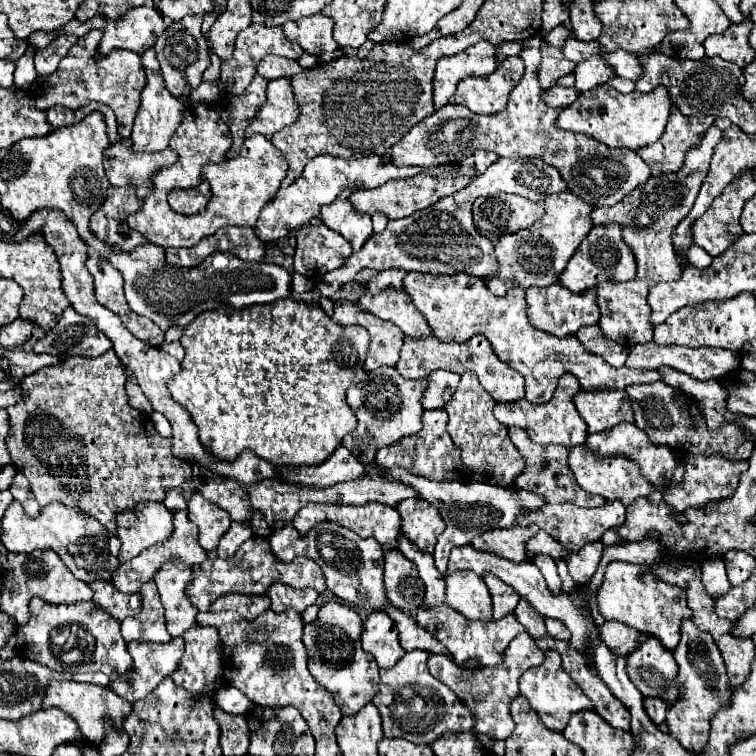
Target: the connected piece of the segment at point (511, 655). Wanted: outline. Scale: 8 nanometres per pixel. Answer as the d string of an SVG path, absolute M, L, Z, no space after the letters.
M523 632L521 636L517 636L517 640L513 640L513 644L509 644L509 648L505 650L505 664L501 668L481 668L481 670L465 670L465 668L457 668L457 664L453 664L453 660L449 660L449 656L443 654L435 654L429 658L429 672L441 680L443 684L447 684L461 702L465 702L471 712L477 716L477 724L475 724L475 732L487 734L493 740L505 740L507 736L511 736L515 724L511 718L511 702L519 696L519 688L517 688L517 680L521 678L521 674L531 668L531 666L539 666L545 660L545 652L541 652L535 646L535 640Z

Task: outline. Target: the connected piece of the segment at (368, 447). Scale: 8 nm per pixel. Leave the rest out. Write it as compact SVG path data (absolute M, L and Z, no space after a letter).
M381 366L367 374L363 382L347 390L347 402L355 412L359 424L357 428L343 438L343 446L357 458L361 464L373 462L375 450L397 442L401 436L409 436L421 430L423 406L421 398L427 390L429 380L409 380L403 378L397 368Z

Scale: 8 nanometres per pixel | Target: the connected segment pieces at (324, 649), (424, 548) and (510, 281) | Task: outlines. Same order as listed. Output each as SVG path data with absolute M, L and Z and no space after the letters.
M325 602L317 618L307 624L303 632L303 644L309 652L309 670L313 678L333 694L343 714L361 710L379 688L379 666L373 656L361 648L361 628L363 620L353 608L339 602Z
M409 498L397 504L401 514L401 532L421 548L421 552L433 552L437 536L445 530L443 516L437 508L419 498Z
M571 190L547 196L545 214L537 222L533 222L529 228L521 228L519 232L505 234L497 240L495 256L499 260L499 272L493 280L487 282L489 290L497 296L505 296L505 292L515 286L545 288L549 284L555 284L583 238L593 228L591 212L593 206L577 198Z

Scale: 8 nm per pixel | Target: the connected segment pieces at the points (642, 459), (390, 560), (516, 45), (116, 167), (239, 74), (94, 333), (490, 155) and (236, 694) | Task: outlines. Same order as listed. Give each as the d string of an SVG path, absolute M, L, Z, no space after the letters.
M621 422L621 424L613 426L611 430L605 430L605 432L589 434L587 440L585 440L585 446L591 452L599 454L599 456L617 456L617 454L623 454L623 456L631 458L633 462L639 464L641 474L653 486L665 486L671 480L673 468L675 468L675 462L677 462L677 454L671 448L665 448L665 446L659 446L659 444L651 444L649 438L645 438L645 432L641 432L635 424L629 424L629 422Z
M395 548L385 552L385 594L395 608L411 614L417 612L425 596L425 584L415 564Z
M509 42L509 44L501 44L499 46L499 62L505 58L505 56L517 56L519 52L521 52L521 48L523 48L523 44L521 42Z
M123 138L111 144L103 152L103 164L111 186L131 186L137 198L145 198L151 188L151 176L173 164L179 156L173 150L153 152L153 154L135 154L131 150L131 140Z
M253 24L249 28L245 28L237 36L233 56L227 58L227 60L221 60L221 84L223 84L225 92L231 94L231 96L243 94L247 90L247 86L251 84L255 72L257 72L259 60L267 54L277 54L277 56L297 60L303 54L303 50L297 42L291 42L283 34L283 28L267 28L267 26L261 26L261 24Z
M71 306L63 312L55 328L51 328L45 338L37 340L33 352L53 354L53 356L101 356L111 348L107 336L97 328L93 318L75 312Z
M475 150L473 154L473 160L475 160L475 168L479 174L483 174L487 170L489 164L493 164L497 160L497 154L495 152L487 152L487 150Z
M225 686L225 688L219 688L217 690L217 696L215 696L215 704L229 712L229 714L247 714L249 710L253 708L259 708L257 704L253 704L251 700L247 700L247 696L243 692L239 692L237 688L233 686Z

